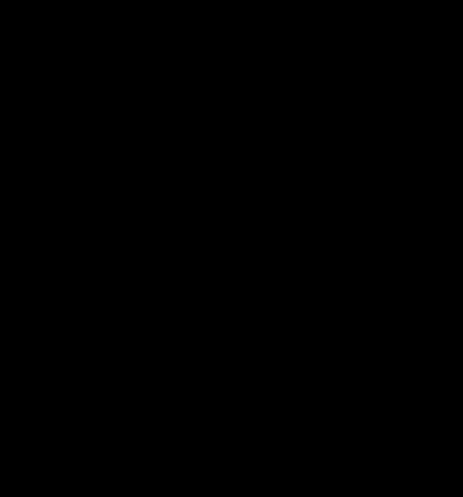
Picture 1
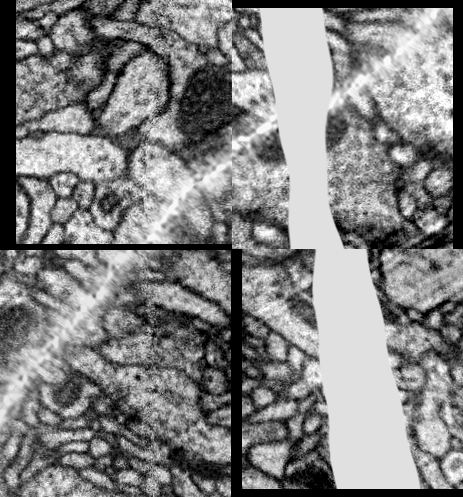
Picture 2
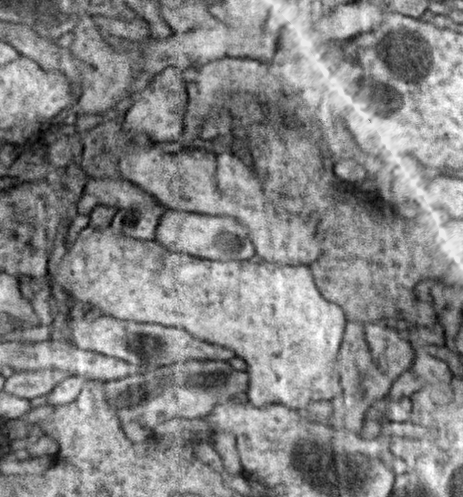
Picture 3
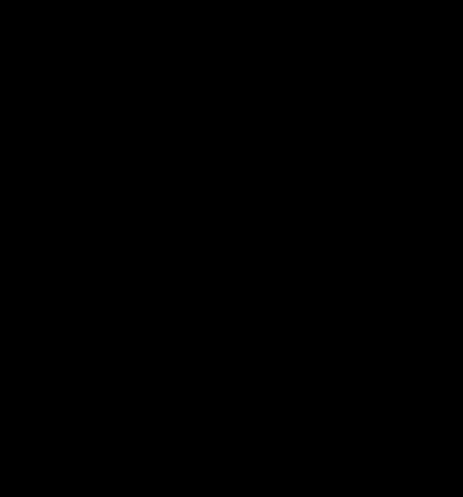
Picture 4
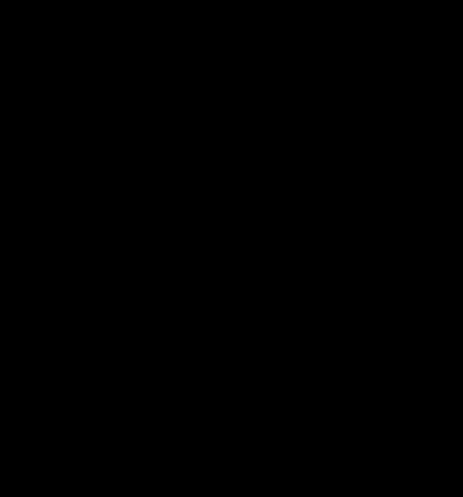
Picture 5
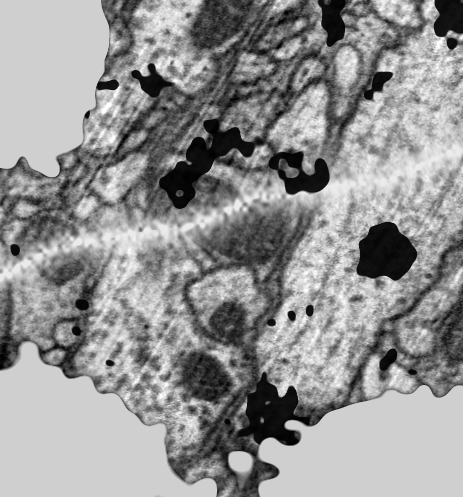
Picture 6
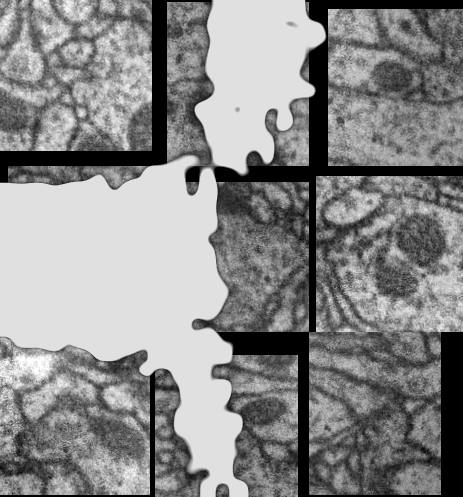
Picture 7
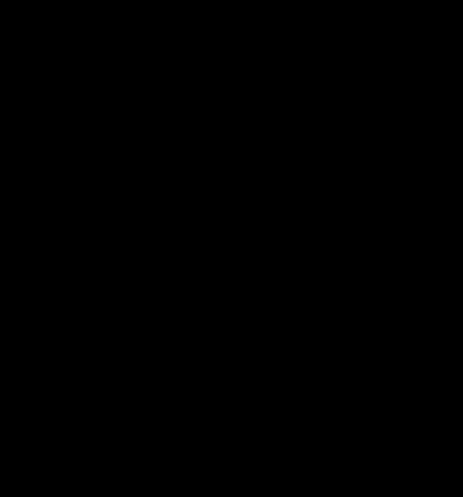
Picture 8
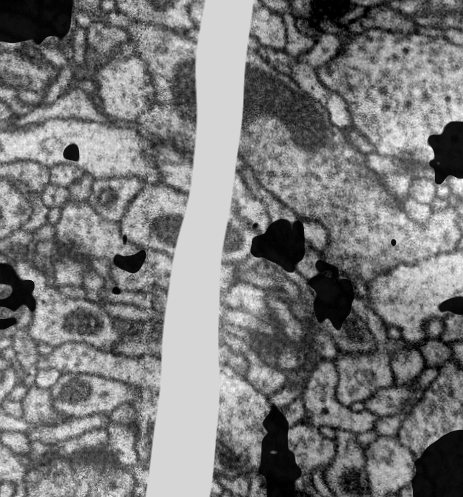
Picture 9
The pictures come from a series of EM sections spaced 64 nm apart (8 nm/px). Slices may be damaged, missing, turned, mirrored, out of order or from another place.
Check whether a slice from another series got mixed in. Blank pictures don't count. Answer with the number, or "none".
6

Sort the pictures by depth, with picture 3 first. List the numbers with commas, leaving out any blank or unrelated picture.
3, 7, 9, 2

